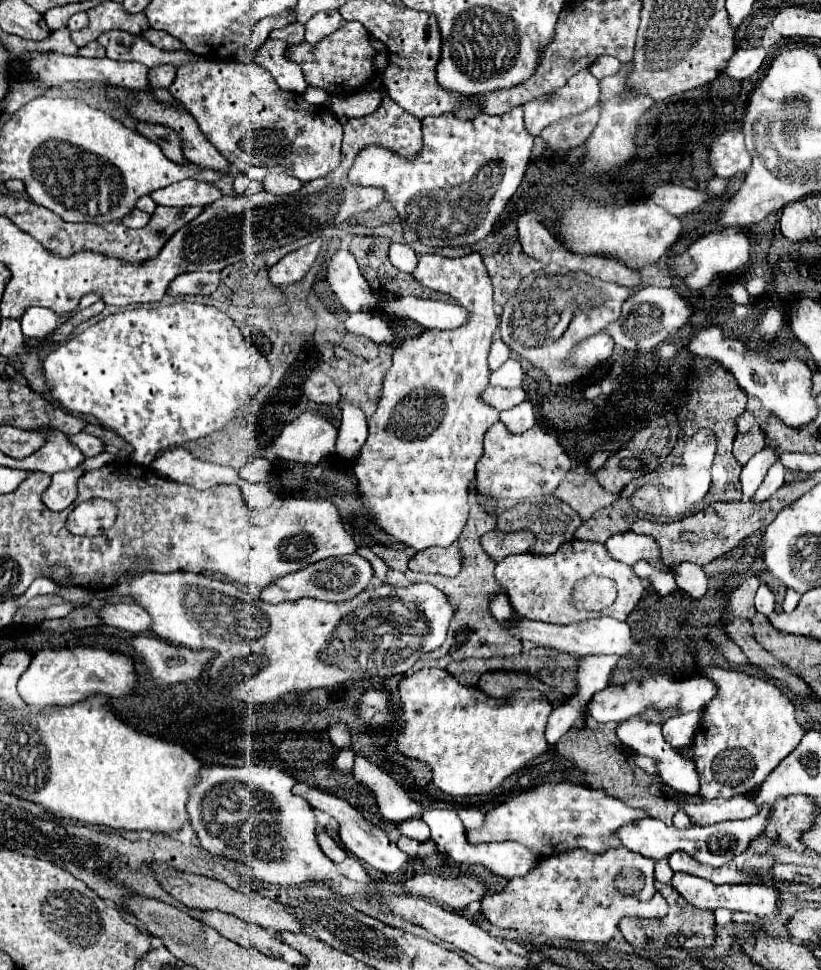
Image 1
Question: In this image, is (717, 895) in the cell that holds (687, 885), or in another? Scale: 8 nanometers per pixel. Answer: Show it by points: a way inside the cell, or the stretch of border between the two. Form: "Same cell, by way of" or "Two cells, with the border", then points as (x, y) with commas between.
Same cell, by way of (705, 888)

